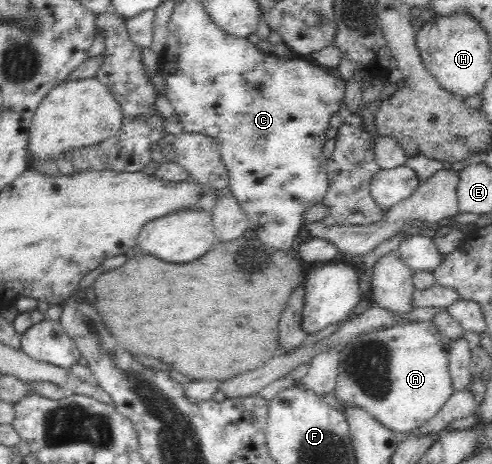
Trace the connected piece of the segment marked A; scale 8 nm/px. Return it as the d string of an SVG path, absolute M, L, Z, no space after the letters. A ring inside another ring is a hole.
M432 320L406 322L360 334L349 341L345 347L340 347L338 375L332 393L346 405L367 411L383 427L399 435L410 433L437 415L437 412L455 391L448 363L451 343L452 341L441 334Z

